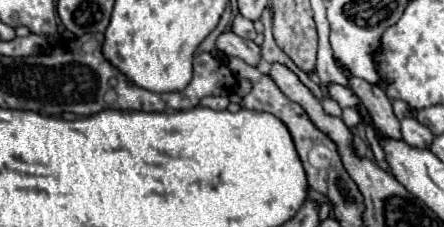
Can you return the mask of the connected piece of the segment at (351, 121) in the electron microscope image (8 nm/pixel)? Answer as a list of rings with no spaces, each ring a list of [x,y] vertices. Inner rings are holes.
[[[352,106],[352,108],[346,108],[344,110],[344,114],[342,114],[342,120],[344,120],[344,124],[352,130],[352,128],[356,128],[362,120],[360,120],[360,106]],[[358,108],[358,110],[356,110]]]

